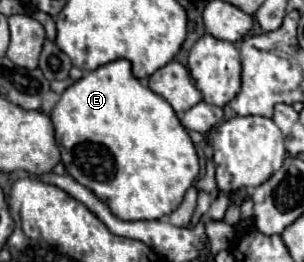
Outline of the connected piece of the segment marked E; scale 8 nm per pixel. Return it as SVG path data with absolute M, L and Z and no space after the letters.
M127 59L101 65L67 87L51 111L51 123L67 173L91 189L119 219L169 215L199 175L195 147L173 107L131 75Z

